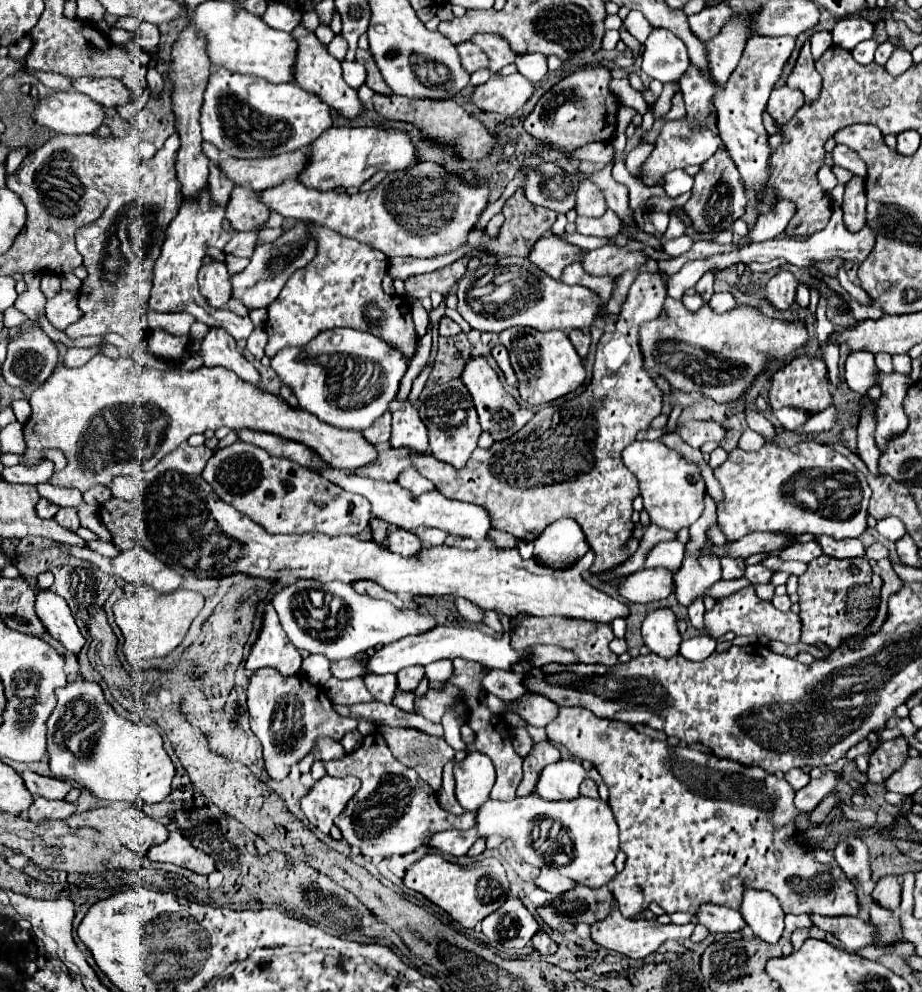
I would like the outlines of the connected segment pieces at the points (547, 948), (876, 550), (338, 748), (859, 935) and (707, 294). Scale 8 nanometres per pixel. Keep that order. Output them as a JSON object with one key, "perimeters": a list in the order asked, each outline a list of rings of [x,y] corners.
{"perimeters":[[[[538,931],[538,933],[532,937],[532,947],[534,947],[540,955],[552,955],[552,953],[556,953],[556,943],[554,943],[544,931]]],[[[874,543],[872,547],[868,547],[866,549],[866,559],[874,559],[874,561],[880,561],[880,559],[884,559],[884,557],[888,557],[888,547],[886,545],[882,545],[882,543]]],[[[322,739],[318,741],[316,745],[316,755],[320,761],[336,761],[336,759],[342,759],[342,755],[346,755],[344,747],[336,741],[330,741],[330,739]]],[[[812,915],[812,921],[820,929],[840,939],[842,949],[846,949],[848,953],[868,947],[874,941],[874,929],[870,929],[870,925],[860,921],[858,917],[814,917]]],[[[706,273],[706,277],[702,277],[702,281],[698,281],[696,293],[702,297],[704,305],[708,305],[710,297],[712,297],[712,293],[714,293],[714,275],[712,275],[712,273]]]]}

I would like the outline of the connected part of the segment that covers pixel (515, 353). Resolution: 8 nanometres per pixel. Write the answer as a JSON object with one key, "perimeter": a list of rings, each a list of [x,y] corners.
{"perimeter":[[[506,329],[500,343],[510,353],[510,363],[518,377],[520,397],[528,405],[546,405],[580,389],[586,381],[586,369],[564,331],[540,333],[534,329]]]}

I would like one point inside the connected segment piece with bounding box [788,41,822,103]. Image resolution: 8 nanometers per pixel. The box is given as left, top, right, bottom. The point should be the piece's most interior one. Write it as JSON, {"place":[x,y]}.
{"place":[805,78]}

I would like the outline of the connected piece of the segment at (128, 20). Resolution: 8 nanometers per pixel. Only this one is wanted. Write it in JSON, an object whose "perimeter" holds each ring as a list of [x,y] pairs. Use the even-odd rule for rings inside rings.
{"perimeter":[[[120,17],[116,23],[114,23],[114,27],[118,27],[118,29],[126,29],[126,31],[130,31],[130,33],[138,33],[138,27],[140,27],[140,21],[136,19],[136,17]]]}

